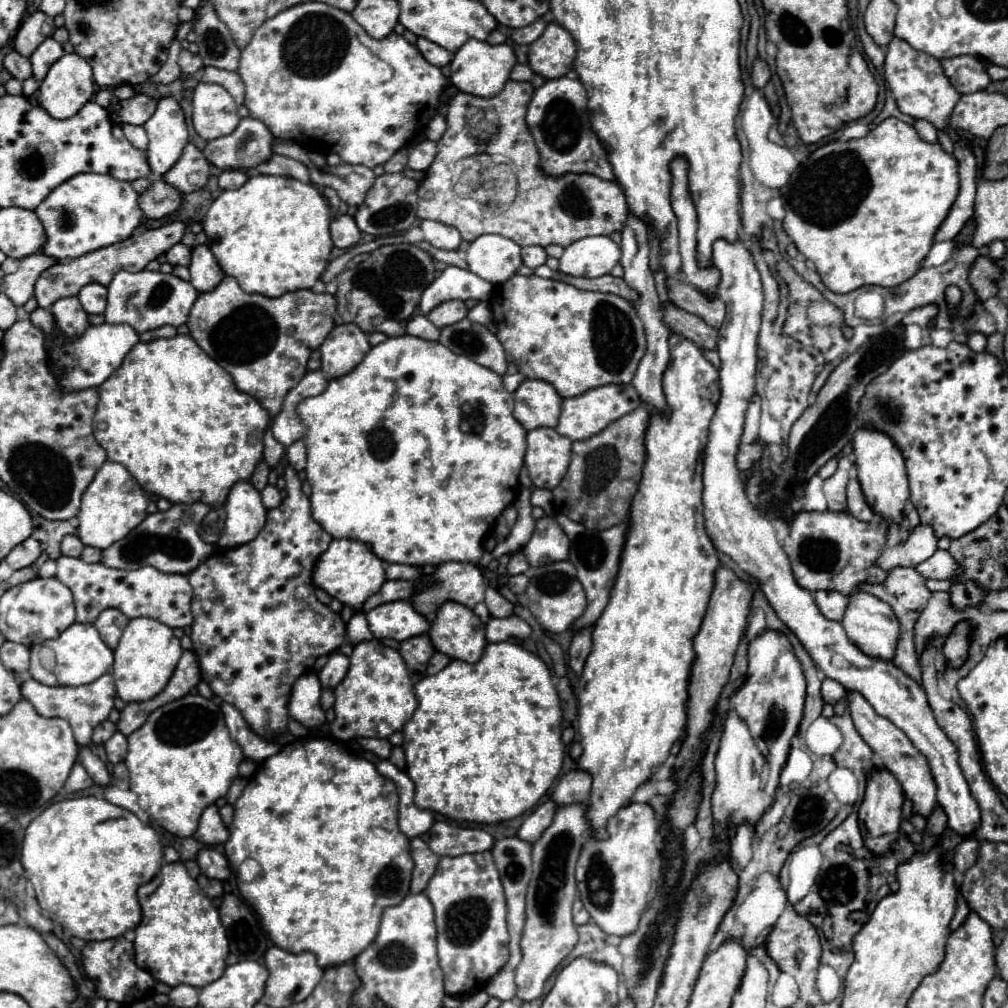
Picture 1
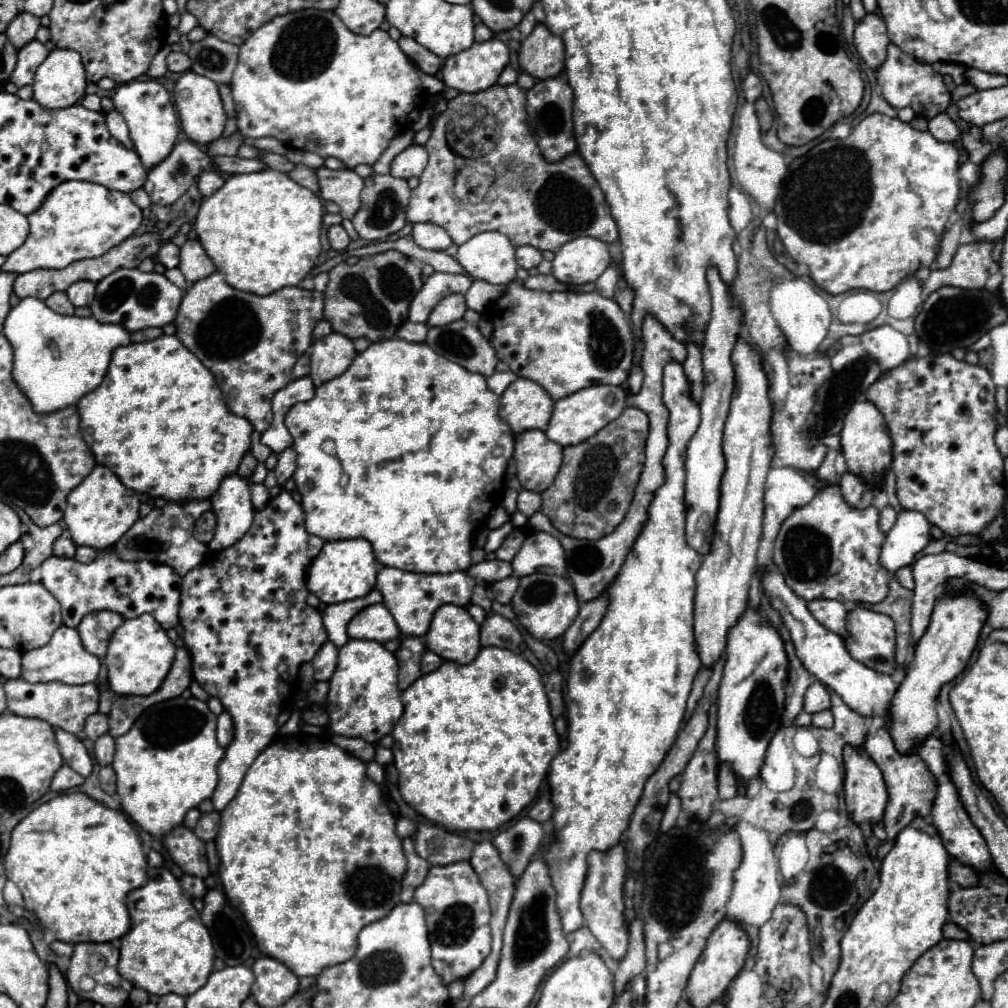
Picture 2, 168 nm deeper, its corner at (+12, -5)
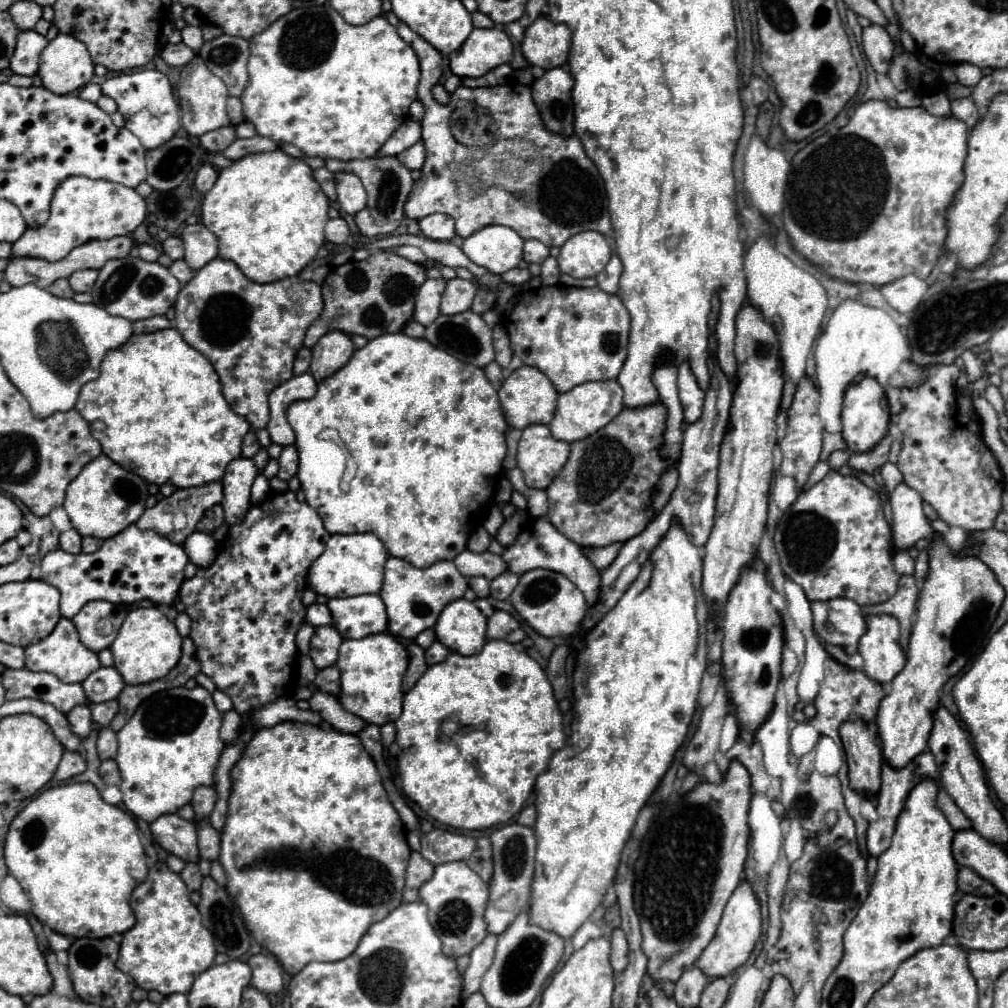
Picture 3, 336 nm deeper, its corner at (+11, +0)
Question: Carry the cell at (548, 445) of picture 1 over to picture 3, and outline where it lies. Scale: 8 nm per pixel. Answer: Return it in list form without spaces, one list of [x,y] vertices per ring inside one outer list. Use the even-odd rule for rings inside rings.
[[[529,425],[523,429],[517,451],[517,467],[525,475],[527,487],[547,489],[559,475],[569,457],[569,443],[551,437],[547,425]]]

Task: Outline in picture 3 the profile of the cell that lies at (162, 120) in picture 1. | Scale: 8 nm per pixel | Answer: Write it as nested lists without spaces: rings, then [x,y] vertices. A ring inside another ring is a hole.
[[[143,69],[135,73],[121,73],[115,77],[109,77],[101,85],[103,95],[115,99],[119,113],[125,119],[125,127],[135,133],[145,149],[157,149],[159,145],[165,145],[181,127],[181,107],[177,105],[173,97],[173,89],[169,79],[161,71]]]

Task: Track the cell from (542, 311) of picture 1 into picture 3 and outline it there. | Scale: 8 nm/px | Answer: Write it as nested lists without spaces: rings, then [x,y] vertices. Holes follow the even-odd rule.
[[[541,287],[537,291],[527,291],[521,295],[519,303],[513,307],[507,319],[507,331],[511,337],[513,353],[531,367],[547,373],[549,381],[559,393],[571,391],[575,385],[601,379],[617,379],[623,361],[627,357],[627,337],[629,337],[629,313],[617,295],[609,295],[599,287]]]

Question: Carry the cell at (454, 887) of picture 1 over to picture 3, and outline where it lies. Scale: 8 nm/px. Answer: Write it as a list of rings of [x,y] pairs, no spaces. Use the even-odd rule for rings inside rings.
[[[465,861],[437,865],[435,875],[419,889],[419,897],[429,907],[429,921],[443,941],[445,955],[455,959],[469,955],[487,937],[483,913],[489,899],[489,887]]]

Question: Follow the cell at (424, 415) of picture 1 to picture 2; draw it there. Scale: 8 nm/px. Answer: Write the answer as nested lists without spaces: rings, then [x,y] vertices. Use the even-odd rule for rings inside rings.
[[[382,340],[370,344],[364,352],[360,352],[350,368],[330,380],[324,382],[320,388],[316,388],[316,396],[308,402],[294,404],[286,414],[286,428],[290,430],[294,438],[294,450],[298,454],[298,468],[294,472],[296,488],[302,494],[302,508],[306,514],[306,530],[314,536],[320,536],[322,540],[346,540],[346,538],[366,538],[372,548],[374,556],[380,564],[408,570],[408,572],[426,572],[426,574],[446,574],[446,572],[458,572],[468,570],[472,566],[470,554],[472,550],[472,532],[486,520],[490,510],[494,508],[494,488],[492,484],[504,484],[504,472],[506,464],[512,458],[514,452],[514,434],[506,422],[502,422],[498,414],[500,396],[492,394],[492,390],[486,386],[486,378],[482,374],[468,372],[466,368],[458,366],[456,362],[450,362],[430,350],[430,346],[412,344],[406,340]]]

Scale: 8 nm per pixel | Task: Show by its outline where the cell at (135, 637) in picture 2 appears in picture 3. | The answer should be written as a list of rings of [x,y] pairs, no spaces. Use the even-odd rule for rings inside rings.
[[[141,607],[127,613],[117,639],[111,645],[111,653],[115,657],[115,667],[123,675],[125,683],[141,685],[165,677],[177,665],[181,657],[181,641],[183,637],[177,633],[175,623],[169,621],[159,607]]]

